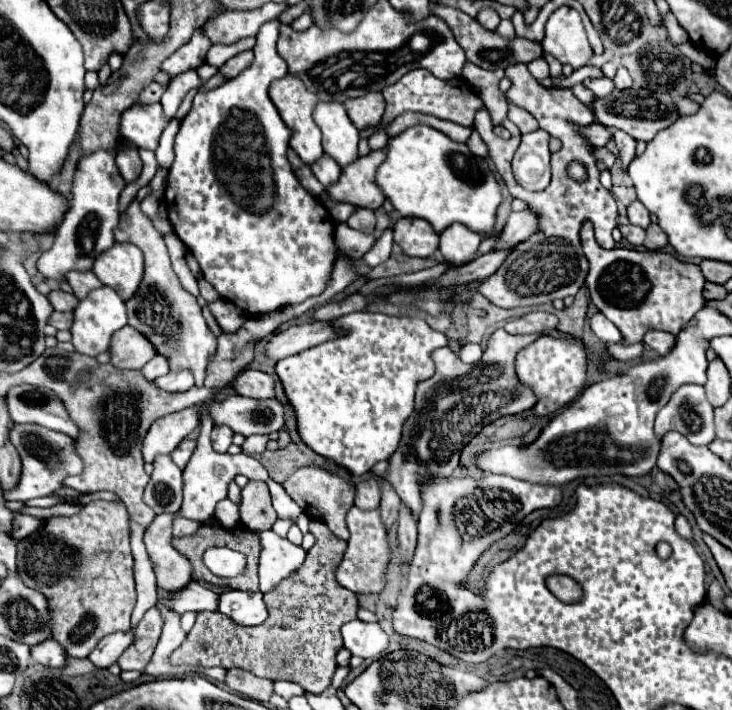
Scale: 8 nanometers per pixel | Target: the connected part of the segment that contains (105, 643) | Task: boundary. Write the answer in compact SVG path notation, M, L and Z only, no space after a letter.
M132 631L130 635L122 635L122 633L106 635L106 639L98 643L98 647L88 655L88 659L100 669L108 669L112 663L118 661L122 651L132 643L132 635L134 635Z

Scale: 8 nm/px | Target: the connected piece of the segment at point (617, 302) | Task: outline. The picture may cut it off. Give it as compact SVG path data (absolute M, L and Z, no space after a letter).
M590 223L582 225L582 249L590 261L586 287L592 303L604 313L624 335L624 345L642 341L648 331L666 331L676 335L706 301L702 297L704 279L698 265L680 261L670 253L634 251L634 249L602 249L594 239Z

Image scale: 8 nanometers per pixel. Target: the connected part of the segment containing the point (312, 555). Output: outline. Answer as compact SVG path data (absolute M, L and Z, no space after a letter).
M312 521L310 531L316 537L316 545L308 551L304 563L294 573L290 573L278 587L264 593L264 603L270 613L266 623L262 623L254 629L244 629L242 625L236 625L232 619L228 619L226 615L222 615L218 611L200 611L196 615L194 629L188 633L186 641L172 653L170 661L174 665L202 665L202 667L220 667L222 665L224 669L242 667L242 669L252 671L258 677L266 677L272 681L280 681L280 679L294 681L304 691L322 693L330 685L330 679L336 671L336 653L342 647L340 627L346 621L356 619L358 599L352 591L346 591L346 589L342 591L342 587L338 587L338 581L334 579L334 571L338 569L338 563L342 561L342 555L346 551L346 541L338 539L320 521Z

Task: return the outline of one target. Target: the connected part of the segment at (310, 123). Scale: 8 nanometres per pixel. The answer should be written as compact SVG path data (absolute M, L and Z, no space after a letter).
M288 73L284 79L274 81L274 83L270 85L270 89L268 89L268 95L270 95L272 103L276 105L276 109L278 109L280 117L282 117L282 121L292 129L290 147L300 155L300 159L302 159L304 163L312 165L318 157L324 155L322 143L320 143L320 129L318 129L318 125L316 125L314 119L312 119L312 113L314 113L314 107L316 107L316 103L318 103L318 97L316 97L312 91L308 91L308 89L304 87L304 83L302 83L302 79L300 79L298 75L290 75L290 73Z

